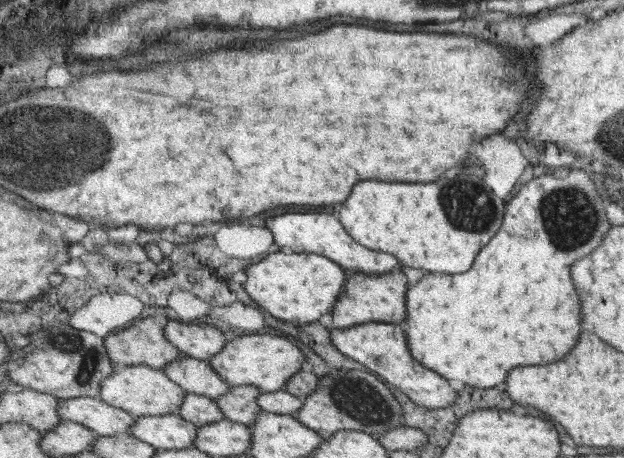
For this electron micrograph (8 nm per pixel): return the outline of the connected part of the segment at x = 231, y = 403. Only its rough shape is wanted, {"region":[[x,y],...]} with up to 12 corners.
{"region":[[254,386],[232,387],[215,400],[224,419],[248,426],[262,410]]}

